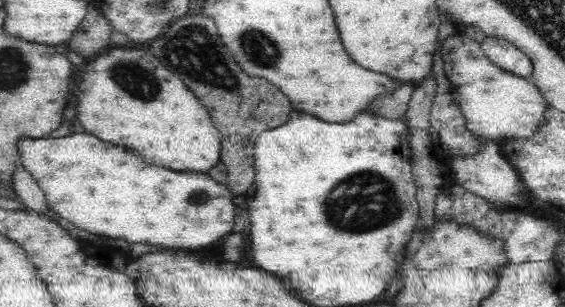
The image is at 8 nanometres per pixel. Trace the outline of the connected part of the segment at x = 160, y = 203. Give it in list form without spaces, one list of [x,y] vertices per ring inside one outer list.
[[[69,134],[58,138],[24,138],[17,144],[22,167],[26,169],[44,191],[45,199],[54,213],[72,222],[76,228],[92,234],[124,238],[130,244],[152,244],[196,250],[212,244],[228,234],[234,226],[232,194],[227,186],[200,172],[172,172],[166,168],[150,166],[126,148],[104,144],[92,134]]]

